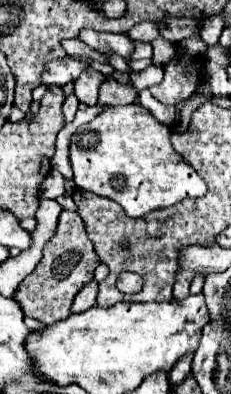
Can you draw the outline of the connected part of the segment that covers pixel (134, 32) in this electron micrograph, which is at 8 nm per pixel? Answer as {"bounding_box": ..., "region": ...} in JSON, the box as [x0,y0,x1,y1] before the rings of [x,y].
{"bounding_box":[126,22,158,42],"region":[[[138,22],[136,26],[132,26],[126,36],[132,38],[134,42],[140,40],[140,42],[152,42],[154,38],[158,38],[158,30],[156,30],[156,24],[154,22]]]}

